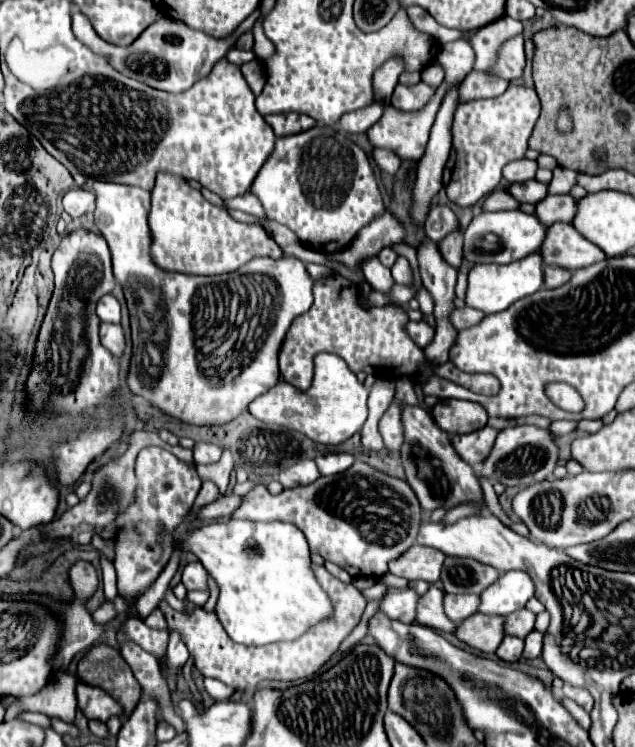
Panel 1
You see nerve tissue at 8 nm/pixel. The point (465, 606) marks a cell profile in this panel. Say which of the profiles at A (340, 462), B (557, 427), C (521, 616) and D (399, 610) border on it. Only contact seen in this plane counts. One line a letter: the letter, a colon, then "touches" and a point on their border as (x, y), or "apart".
A: apart
B: apart
C: apart
D: apart

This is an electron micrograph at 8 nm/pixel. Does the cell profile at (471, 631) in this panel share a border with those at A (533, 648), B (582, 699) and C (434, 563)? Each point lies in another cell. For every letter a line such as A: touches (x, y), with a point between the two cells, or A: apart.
A: apart
B: apart
C: apart

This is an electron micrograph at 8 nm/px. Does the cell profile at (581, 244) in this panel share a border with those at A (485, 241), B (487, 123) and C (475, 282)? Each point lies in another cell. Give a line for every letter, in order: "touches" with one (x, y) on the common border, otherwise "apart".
A: touches (545, 238)
B: apart
C: touches (541, 257)

